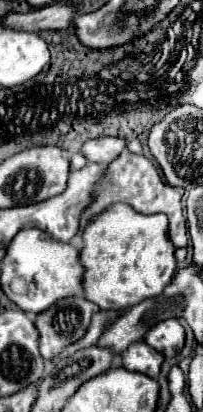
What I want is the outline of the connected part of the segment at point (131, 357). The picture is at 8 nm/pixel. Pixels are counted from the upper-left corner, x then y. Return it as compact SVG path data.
M137 342L137 344L129 346L123 354L123 366L127 370L141 372L141 374L147 374L151 378L159 376L163 360L165 360L165 356L145 342Z

